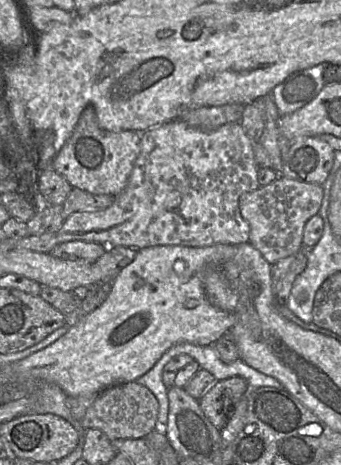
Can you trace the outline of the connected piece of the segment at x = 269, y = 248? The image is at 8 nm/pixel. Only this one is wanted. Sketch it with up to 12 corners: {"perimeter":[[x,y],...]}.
{"perimeter":[[282,175],[242,194],[249,242],[270,264],[303,249],[322,185]]}

